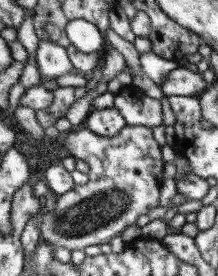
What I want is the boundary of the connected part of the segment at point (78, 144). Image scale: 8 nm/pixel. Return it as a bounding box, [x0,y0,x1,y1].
[41,124,165,251]

